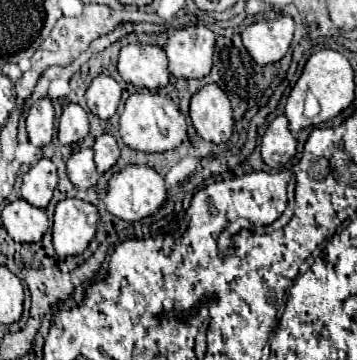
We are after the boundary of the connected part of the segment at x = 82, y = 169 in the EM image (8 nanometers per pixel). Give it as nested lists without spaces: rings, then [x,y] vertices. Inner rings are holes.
[[[79,149],[67,161],[67,175],[77,189],[95,187],[99,173],[93,163],[93,149]]]

